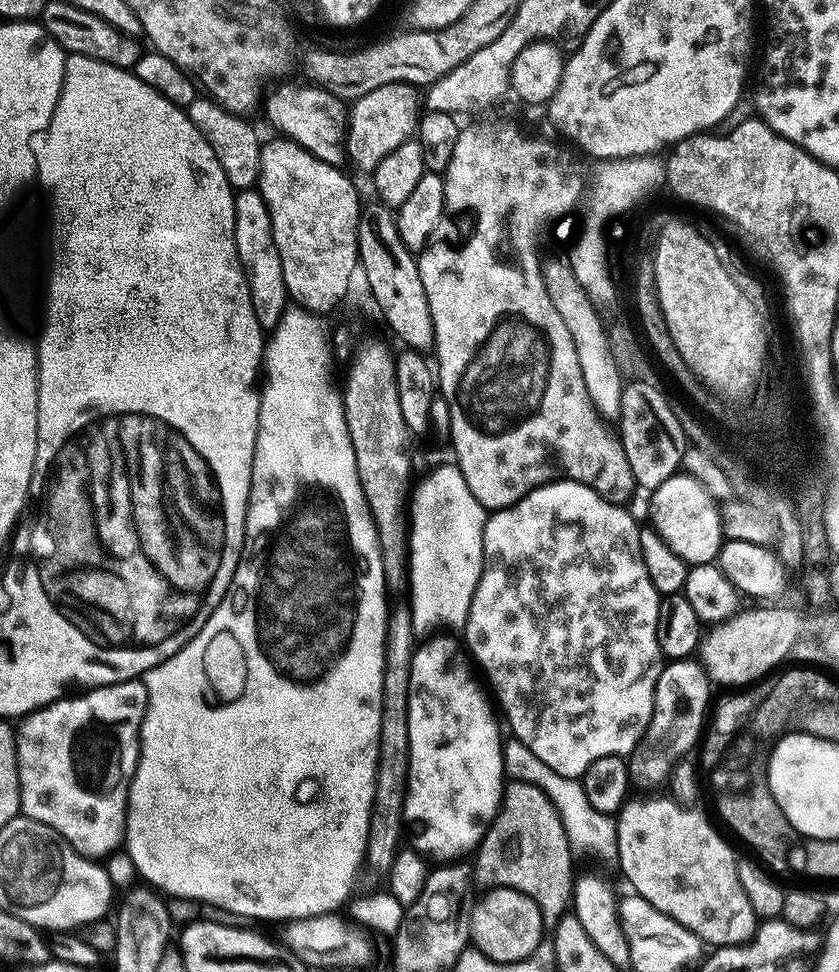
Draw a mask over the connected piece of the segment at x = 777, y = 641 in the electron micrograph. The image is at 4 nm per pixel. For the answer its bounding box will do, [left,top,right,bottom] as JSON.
[698,607,792,690]

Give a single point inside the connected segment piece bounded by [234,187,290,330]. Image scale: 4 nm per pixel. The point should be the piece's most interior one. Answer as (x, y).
(257, 251)

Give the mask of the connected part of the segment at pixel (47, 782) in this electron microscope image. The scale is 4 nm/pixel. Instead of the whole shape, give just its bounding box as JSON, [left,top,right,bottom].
[16,678,148,862]

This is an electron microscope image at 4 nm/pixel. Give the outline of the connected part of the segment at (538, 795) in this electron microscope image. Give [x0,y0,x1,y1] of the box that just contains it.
[474,780,574,923]

